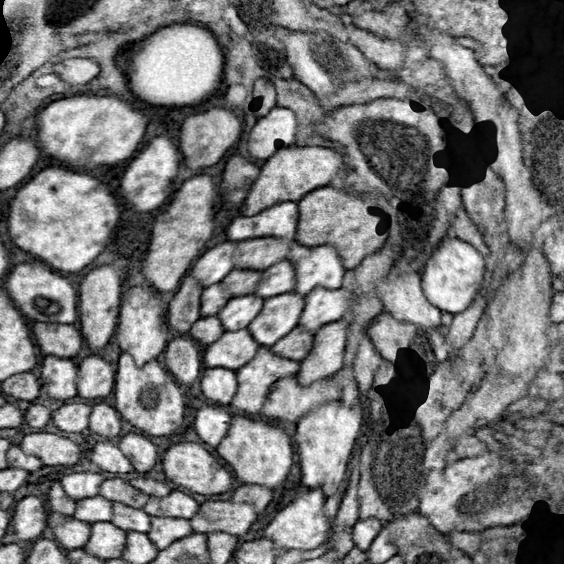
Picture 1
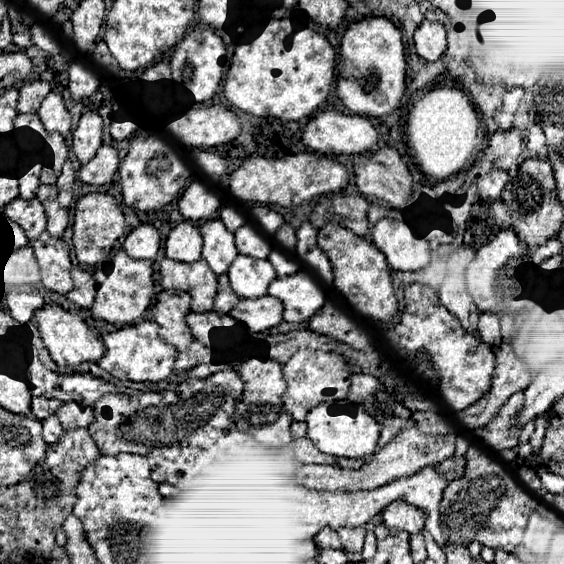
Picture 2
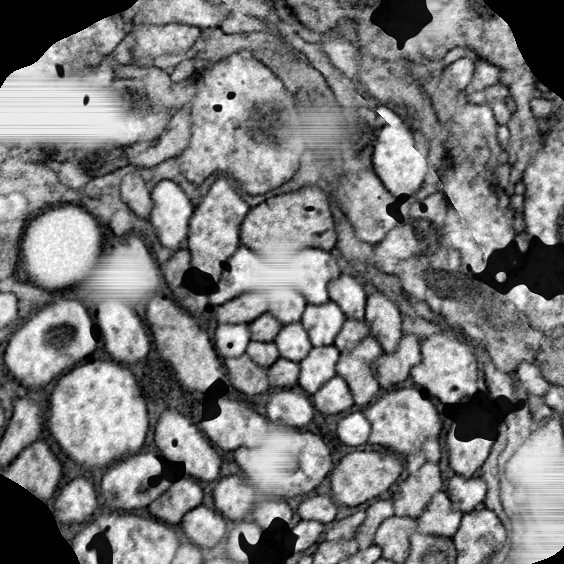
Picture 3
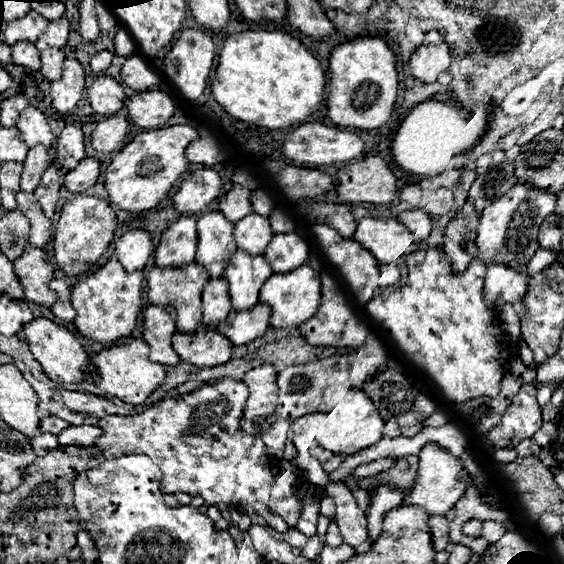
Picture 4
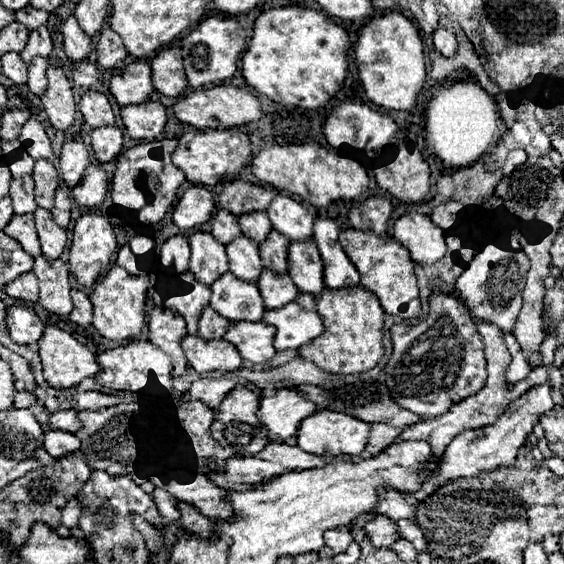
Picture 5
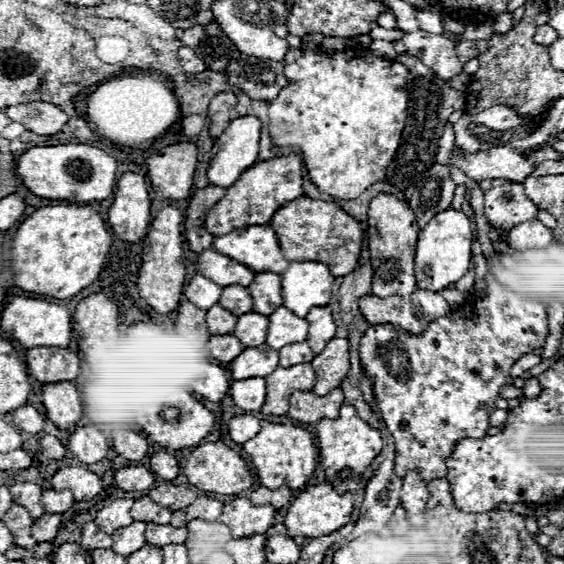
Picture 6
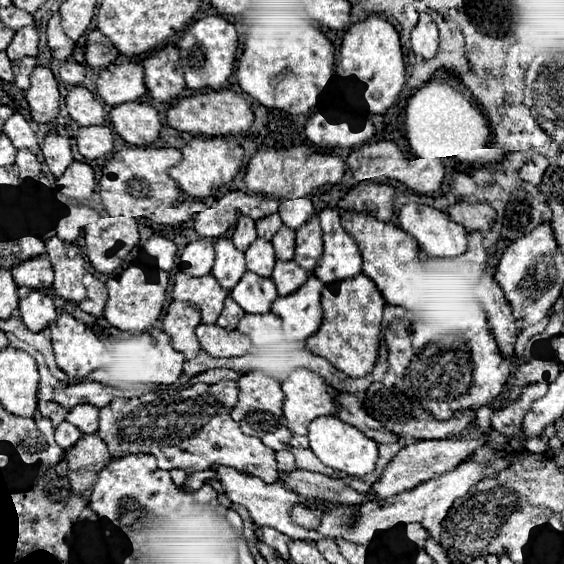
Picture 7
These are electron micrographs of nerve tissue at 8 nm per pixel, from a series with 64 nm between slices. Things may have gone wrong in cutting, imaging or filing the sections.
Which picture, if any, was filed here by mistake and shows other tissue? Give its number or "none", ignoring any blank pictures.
none

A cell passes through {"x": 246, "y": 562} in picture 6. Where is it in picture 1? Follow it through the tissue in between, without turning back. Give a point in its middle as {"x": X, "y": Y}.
{"x": 222, "y": 545}

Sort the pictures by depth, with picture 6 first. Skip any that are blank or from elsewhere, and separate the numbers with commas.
6, 4, 3, 2, 7, 1, 5

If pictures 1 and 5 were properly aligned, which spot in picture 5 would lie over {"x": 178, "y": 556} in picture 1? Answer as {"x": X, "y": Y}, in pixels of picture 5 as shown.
{"x": 2, "y": 248}

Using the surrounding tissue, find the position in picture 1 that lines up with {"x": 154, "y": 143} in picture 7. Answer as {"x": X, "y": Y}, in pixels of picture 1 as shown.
{"x": 113, "y": 371}

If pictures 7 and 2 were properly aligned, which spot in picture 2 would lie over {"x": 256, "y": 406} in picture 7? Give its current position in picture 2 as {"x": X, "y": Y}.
{"x": 252, "y": 401}

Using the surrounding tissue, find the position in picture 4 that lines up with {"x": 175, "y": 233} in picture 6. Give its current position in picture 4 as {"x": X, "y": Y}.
{"x": 297, "y": 192}

